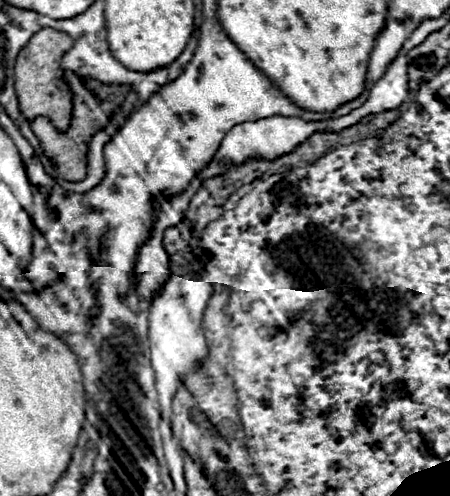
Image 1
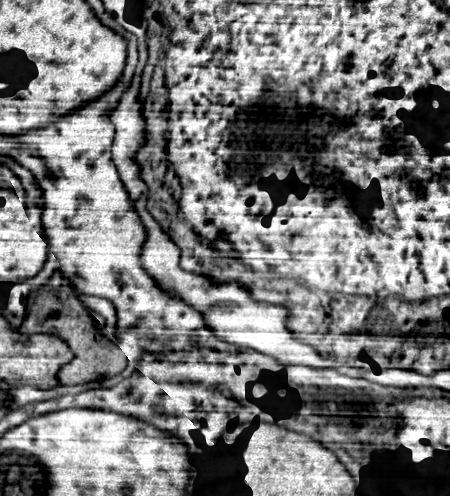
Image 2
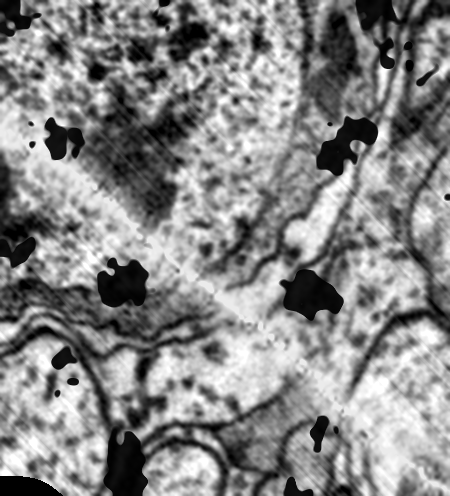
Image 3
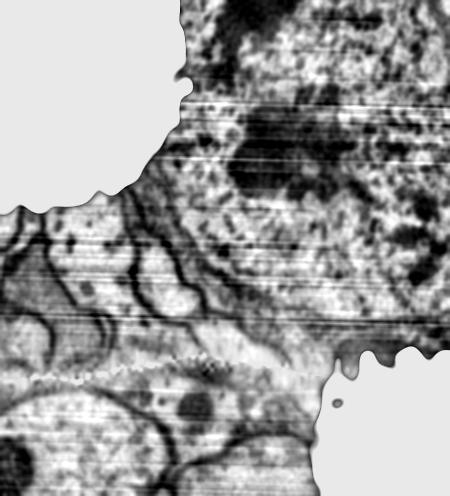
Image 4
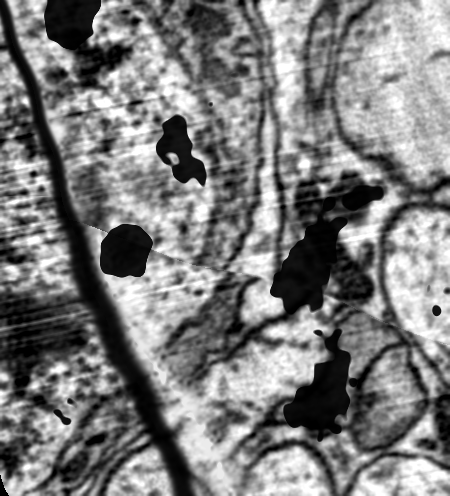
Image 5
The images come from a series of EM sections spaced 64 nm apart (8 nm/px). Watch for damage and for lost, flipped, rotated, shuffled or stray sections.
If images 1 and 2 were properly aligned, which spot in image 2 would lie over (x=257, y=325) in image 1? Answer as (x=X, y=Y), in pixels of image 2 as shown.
(x=289, y=245)

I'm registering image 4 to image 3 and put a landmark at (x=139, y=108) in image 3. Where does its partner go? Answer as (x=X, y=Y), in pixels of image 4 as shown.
(x=345, y=156)

